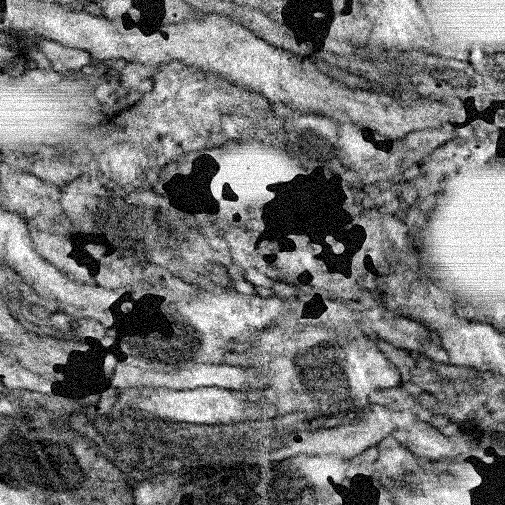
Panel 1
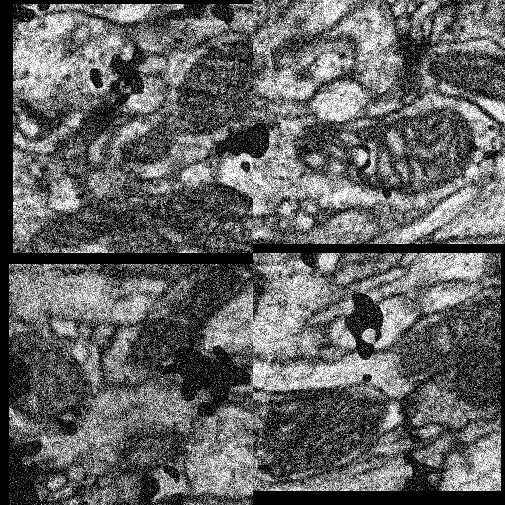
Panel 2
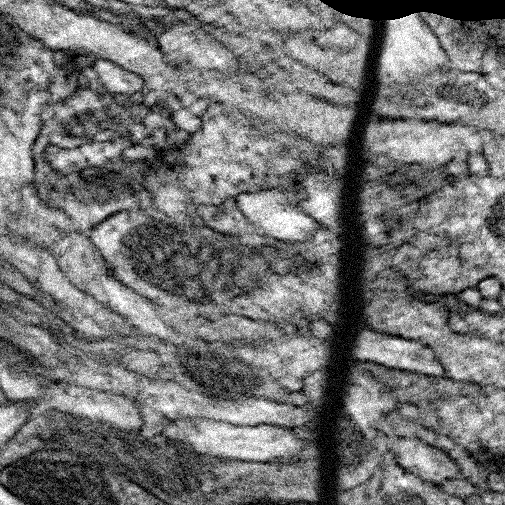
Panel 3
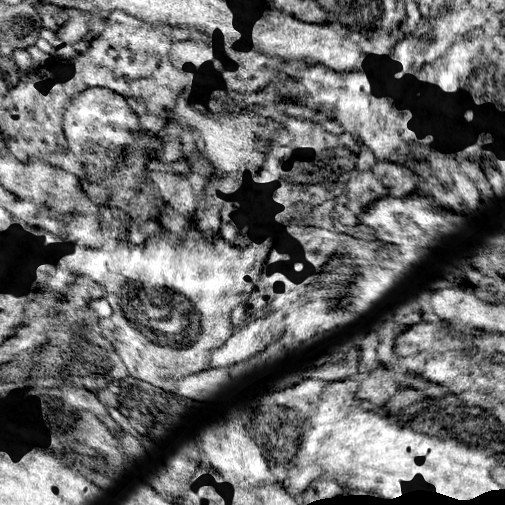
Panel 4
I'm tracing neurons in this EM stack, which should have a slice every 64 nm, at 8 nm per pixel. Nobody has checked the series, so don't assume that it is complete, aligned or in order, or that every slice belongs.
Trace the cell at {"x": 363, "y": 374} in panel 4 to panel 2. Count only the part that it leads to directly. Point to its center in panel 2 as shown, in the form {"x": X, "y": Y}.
{"x": 197, "y": 176}

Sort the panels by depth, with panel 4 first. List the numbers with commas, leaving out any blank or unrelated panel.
4, 1, 3, 2

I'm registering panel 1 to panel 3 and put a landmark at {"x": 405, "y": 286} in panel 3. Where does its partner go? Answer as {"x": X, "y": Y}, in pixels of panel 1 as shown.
{"x": 416, "y": 257}

